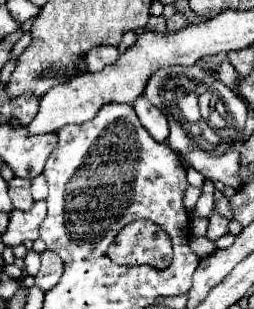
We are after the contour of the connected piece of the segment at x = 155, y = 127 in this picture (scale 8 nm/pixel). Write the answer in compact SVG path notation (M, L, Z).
M140 97L132 103L138 119L144 123L146 131L158 141L166 141L168 137L168 119L160 107L154 107L146 97Z

